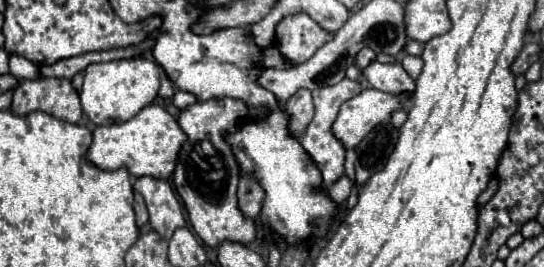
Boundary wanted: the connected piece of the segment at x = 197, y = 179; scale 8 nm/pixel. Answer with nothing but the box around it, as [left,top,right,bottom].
[173,98,267,248]

